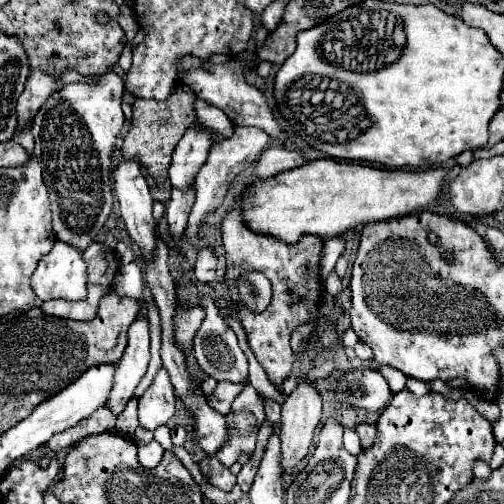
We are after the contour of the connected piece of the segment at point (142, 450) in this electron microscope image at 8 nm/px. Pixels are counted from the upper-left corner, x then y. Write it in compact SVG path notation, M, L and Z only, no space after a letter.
M151 441L149 445L139 447L139 455L137 455L137 457L139 457L139 463L141 463L145 469L153 469L153 467L159 465L163 453L165 453L165 449L163 449L157 441Z

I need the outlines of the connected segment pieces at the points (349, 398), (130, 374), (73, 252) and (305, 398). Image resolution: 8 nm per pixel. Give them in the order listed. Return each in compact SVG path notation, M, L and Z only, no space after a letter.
M353 371L339 381L337 401L379 413L389 407L391 389L379 371Z
M139 317L129 327L129 345L121 361L117 363L113 389L105 403L113 415L117 417L121 415L121 411L133 397L135 387L145 375L147 365L149 365L149 321L145 317Z
M57 241L47 253L33 277L31 287L41 301L49 299L67 299L79 301L87 295L87 267L81 257L81 251Z
M301 383L281 405L281 463L283 463L281 467L285 477L291 475L293 469L307 457L319 421L321 421L321 395L315 385Z

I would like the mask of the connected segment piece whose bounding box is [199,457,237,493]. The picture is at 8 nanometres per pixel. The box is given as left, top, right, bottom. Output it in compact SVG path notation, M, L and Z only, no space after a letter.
M205 457L201 463L199 463L201 471L209 477L211 485L219 487L221 491L231 491L233 485L237 483L235 475L229 471L229 467L225 467L217 457Z

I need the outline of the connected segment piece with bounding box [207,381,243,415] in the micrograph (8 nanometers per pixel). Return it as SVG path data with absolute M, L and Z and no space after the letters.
M221 381L221 383L217 383L217 387L213 389L213 393L207 397L207 403L209 403L209 407L213 407L215 411L227 415L233 399L241 393L241 389L243 389L243 385L239 385L239 383Z

